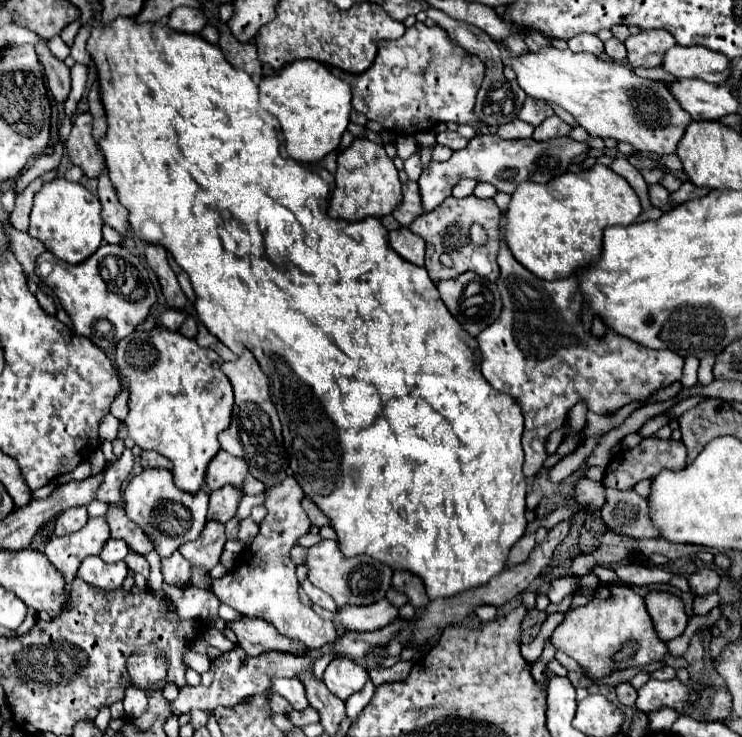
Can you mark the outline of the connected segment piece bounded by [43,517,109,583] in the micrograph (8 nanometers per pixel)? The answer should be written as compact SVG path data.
M93 517L89 523L65 537L53 537L45 545L47 559L65 575L67 583L71 583L77 575L81 561L89 555L99 555L105 541L109 539L109 525L103 517Z

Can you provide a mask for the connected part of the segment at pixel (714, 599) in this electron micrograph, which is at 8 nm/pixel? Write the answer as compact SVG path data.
M711 593L705 597L695 597L695 601L693 601L693 613L695 615L707 615L713 607L719 607L717 593Z

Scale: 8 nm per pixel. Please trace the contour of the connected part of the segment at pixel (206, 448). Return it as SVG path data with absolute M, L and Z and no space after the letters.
M155 325L149 333L135 331L127 335L123 341L119 341L115 353L115 365L131 387L129 415L125 419L129 437L141 449L153 449L167 457L173 463L175 485L189 493L197 493L205 485L205 469L221 449L217 435L227 429L231 421L233 387L221 369L213 367L215 361L221 361L215 351L199 347L195 339L187 339L179 331L163 329L163 325Z

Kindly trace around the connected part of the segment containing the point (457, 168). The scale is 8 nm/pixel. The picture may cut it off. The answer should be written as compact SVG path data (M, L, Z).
M475 135L469 145L465 149L459 149L453 153L453 157L445 163L439 163L439 161L431 161L421 177L419 177L419 187L421 187L421 197L423 197L423 209L425 211L433 211L437 205L443 203L443 199L447 199L451 195L451 189L453 185L461 179L461 177L471 177L475 181L487 181L491 185L495 185L499 191L503 193L513 193L517 189L517 185L521 181L535 181L535 183L547 183L559 175L563 175L563 167L567 171L567 167L571 165L571 159L575 155L581 155L581 153L587 153L587 145L585 143L579 143L579 141L571 141L567 137L559 137L559 139L549 139L549 141L533 141L533 139L519 139L519 141L505 141L497 135Z

